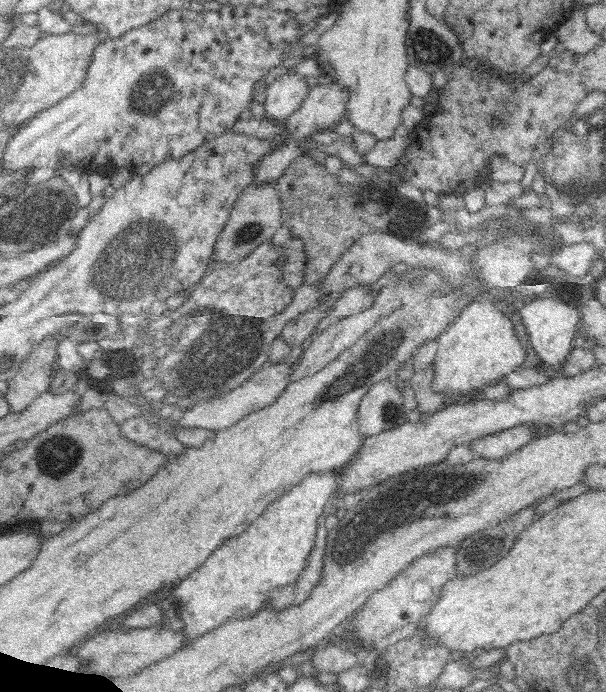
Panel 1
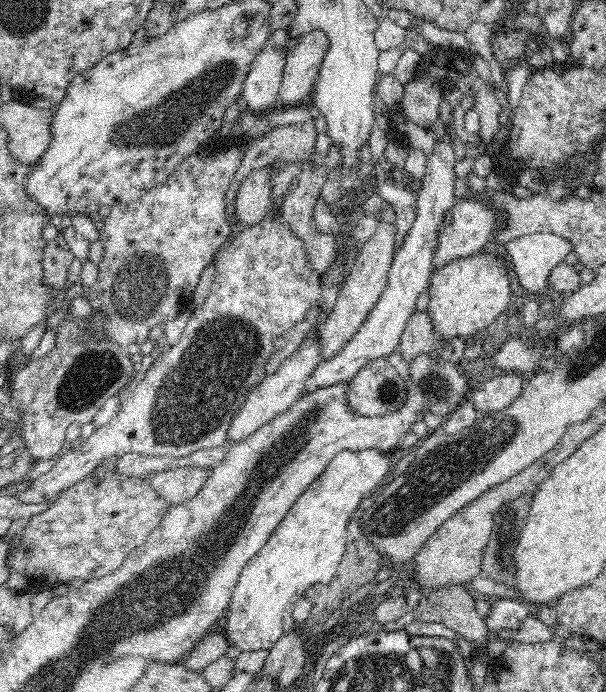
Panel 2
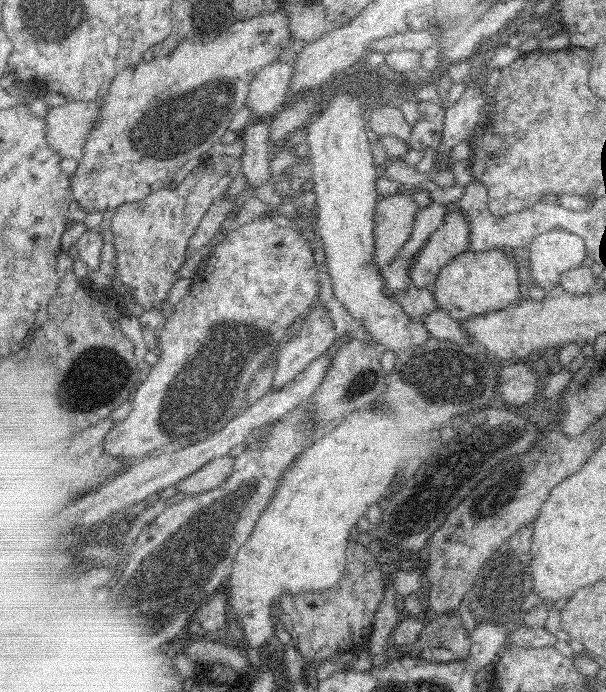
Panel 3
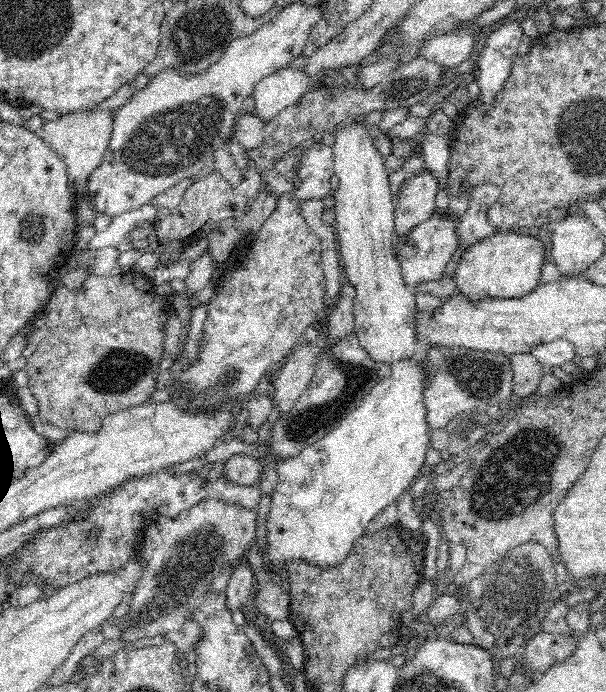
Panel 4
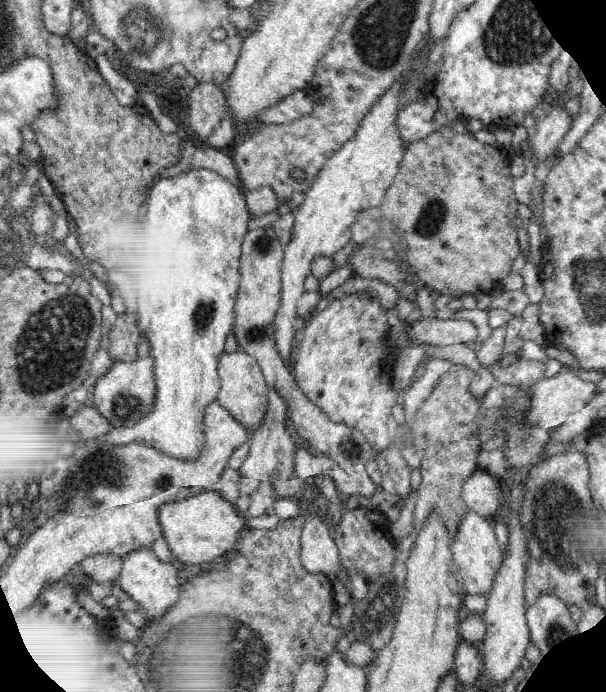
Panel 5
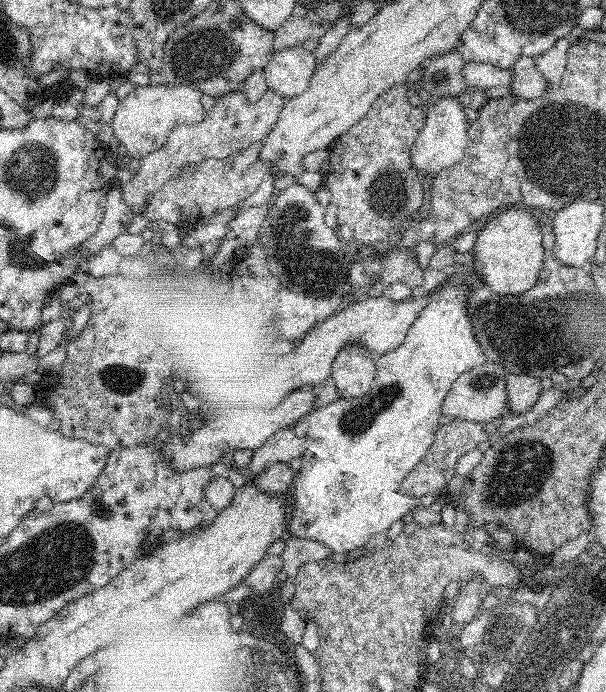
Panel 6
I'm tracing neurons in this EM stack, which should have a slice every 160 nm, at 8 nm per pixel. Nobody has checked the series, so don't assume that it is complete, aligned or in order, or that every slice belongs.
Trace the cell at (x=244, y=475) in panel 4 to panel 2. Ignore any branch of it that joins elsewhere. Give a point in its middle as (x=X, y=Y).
(x=176, y=486)

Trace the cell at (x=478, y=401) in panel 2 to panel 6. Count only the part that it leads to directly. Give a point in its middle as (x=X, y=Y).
(x=523, y=391)

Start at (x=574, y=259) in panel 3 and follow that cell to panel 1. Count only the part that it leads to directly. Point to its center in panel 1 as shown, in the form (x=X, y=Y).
(x=550, y=324)

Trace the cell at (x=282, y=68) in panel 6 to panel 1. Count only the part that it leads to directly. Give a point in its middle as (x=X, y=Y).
(x=284, y=95)

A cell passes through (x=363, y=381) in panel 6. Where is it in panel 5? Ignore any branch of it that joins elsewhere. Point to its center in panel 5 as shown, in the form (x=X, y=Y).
(x=242, y=390)

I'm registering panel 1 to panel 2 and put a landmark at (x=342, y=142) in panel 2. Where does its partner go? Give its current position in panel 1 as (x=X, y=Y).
(x=367, y=170)

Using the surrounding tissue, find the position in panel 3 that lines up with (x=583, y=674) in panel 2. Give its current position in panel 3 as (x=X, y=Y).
(x=575, y=681)

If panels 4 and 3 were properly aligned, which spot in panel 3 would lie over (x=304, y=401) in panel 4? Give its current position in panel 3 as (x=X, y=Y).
(x=290, y=406)

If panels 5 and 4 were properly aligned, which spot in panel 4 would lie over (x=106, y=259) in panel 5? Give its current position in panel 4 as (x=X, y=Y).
(x=430, y=523)

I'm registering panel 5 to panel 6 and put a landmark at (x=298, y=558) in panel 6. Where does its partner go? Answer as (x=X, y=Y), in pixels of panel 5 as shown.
(x=185, y=162)

